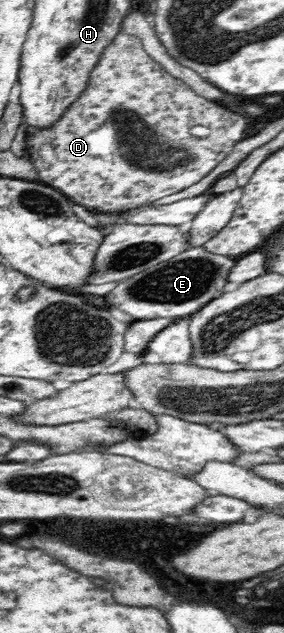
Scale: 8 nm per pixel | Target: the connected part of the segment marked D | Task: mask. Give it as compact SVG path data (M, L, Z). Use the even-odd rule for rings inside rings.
M118 33L112 43L102 51L98 65L92 69L90 79L86 89L80 93L80 97L64 111L64 115L50 127L29 127L27 131L27 142L24 147L24 157L34 164L34 170L38 174L39 181L60 190L67 198L74 201L78 205L83 205L90 211L97 213L117 213L136 210L137 208L148 206L152 201L162 199L166 195L184 191L190 185L198 183L202 177L206 177L230 151L238 141L244 138L248 123L242 115L228 111L226 107L216 105L214 101L202 99L200 95L196 95L191 87L186 83L182 83L180 79L172 77L148 52L143 48L143 43L138 37Z

